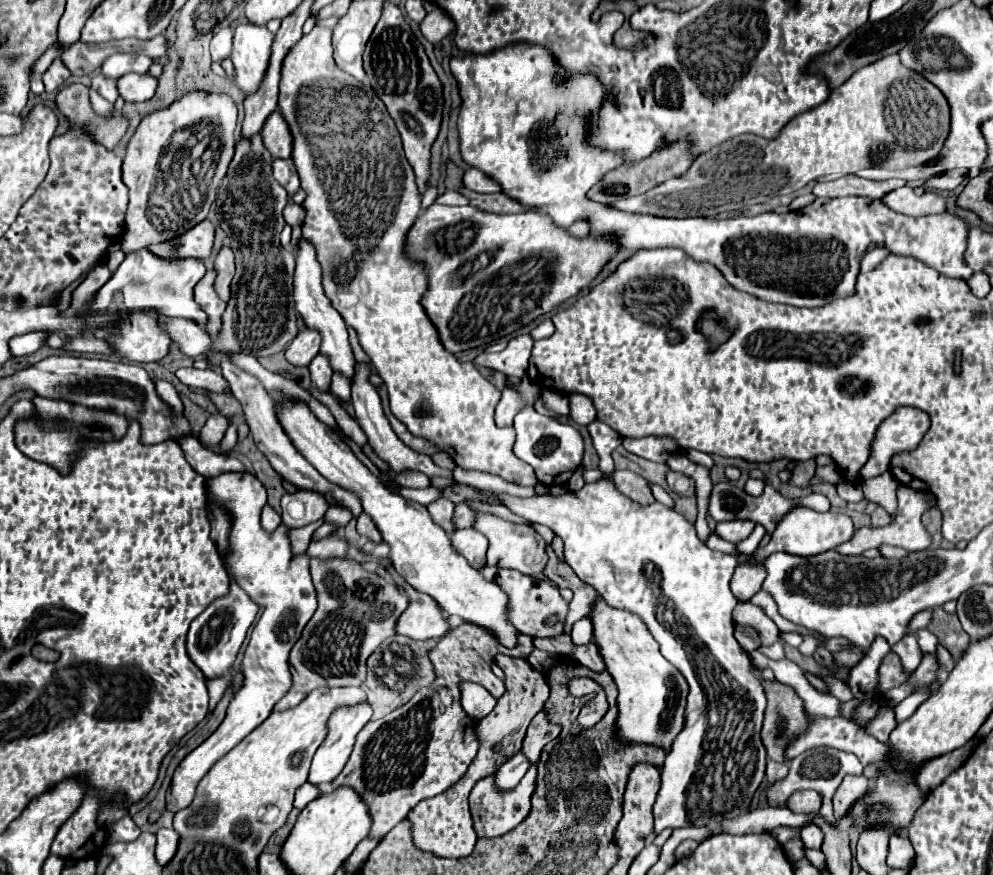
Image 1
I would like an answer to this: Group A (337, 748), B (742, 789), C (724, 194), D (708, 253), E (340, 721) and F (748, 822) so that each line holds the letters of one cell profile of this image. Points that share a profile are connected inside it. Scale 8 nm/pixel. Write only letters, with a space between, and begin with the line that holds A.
A E
B
C
D
F

